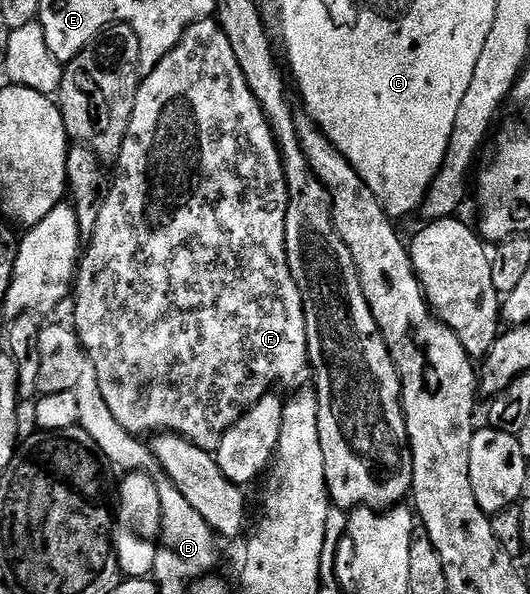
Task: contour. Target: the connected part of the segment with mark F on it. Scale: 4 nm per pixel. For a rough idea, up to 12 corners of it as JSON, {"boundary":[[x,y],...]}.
{"boundary":[[215,19],[141,79],[74,285],[130,435],[310,368],[280,145]]}

